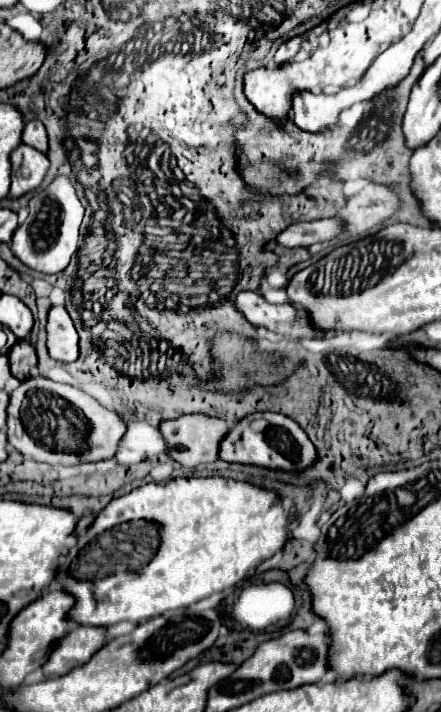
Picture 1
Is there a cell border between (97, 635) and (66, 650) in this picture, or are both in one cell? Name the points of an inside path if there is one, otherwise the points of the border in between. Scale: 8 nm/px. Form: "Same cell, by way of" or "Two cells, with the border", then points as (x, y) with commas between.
Same cell, by way of (84, 652)

